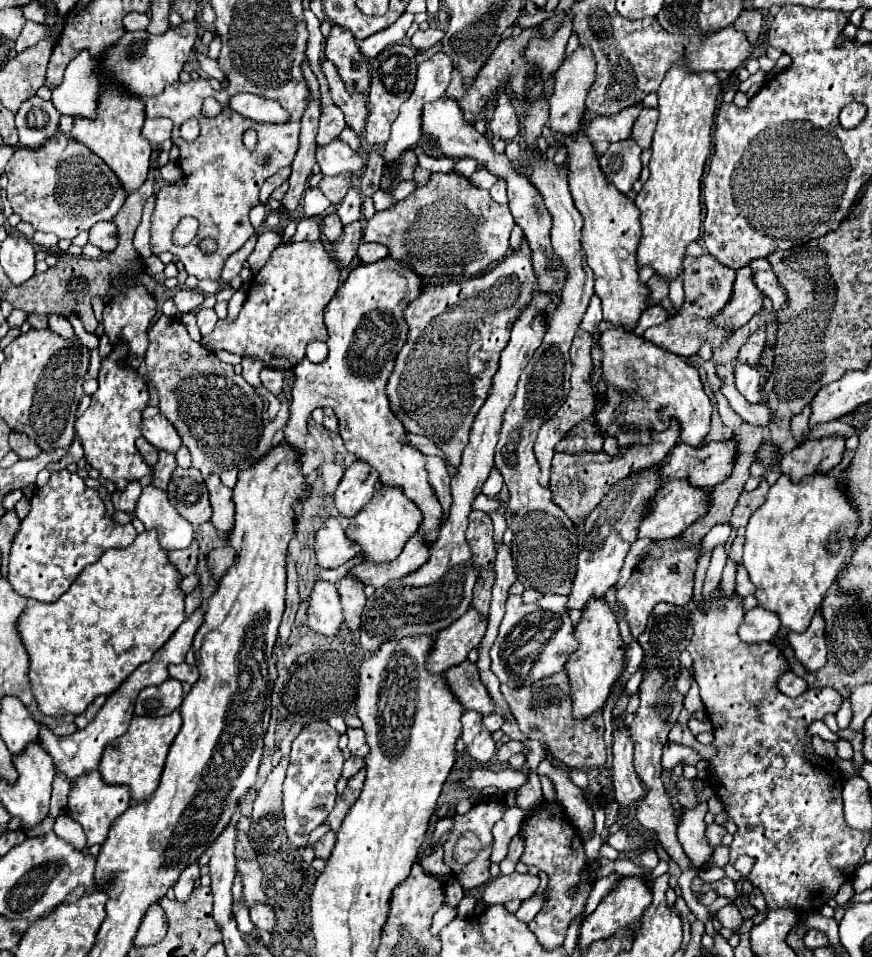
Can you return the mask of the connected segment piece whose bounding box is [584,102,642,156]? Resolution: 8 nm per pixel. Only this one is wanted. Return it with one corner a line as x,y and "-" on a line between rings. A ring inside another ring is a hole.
642,102
636,106
630,106
622,112
618,112
616,116
596,116
594,120
590,120
584,128
584,134
592,140
598,156
606,152
606,148
612,142
618,140
626,140
632,134
632,124
636,120
636,116
642,110

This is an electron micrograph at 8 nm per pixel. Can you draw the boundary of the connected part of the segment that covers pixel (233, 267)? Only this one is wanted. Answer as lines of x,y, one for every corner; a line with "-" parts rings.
254,234
254,238
248,238
246,244
226,260
226,266
224,266
224,270
222,270
222,282
230,282
234,276
240,274
240,270
242,270
246,258
248,258
248,254
254,250
256,238
258,238
256,234

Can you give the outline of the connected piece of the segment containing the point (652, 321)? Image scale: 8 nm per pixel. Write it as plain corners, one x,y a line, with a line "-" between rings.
654,304
654,306
650,306
650,308
642,314
642,318
640,318
640,322
638,322
638,326
636,326
634,334
642,336
642,334
644,334
644,330
648,330
650,326
664,324
668,318
670,318
670,312
668,312
668,310
664,310
660,304

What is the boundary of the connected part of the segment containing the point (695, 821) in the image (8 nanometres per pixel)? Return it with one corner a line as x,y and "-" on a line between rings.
702,802
692,810
684,810
682,818
678,822
678,840
680,840
682,848
686,850
688,858
698,868
702,868
714,852
710,848
706,836
704,836
704,830
706,830
704,816
706,816
706,812
708,812
708,804

